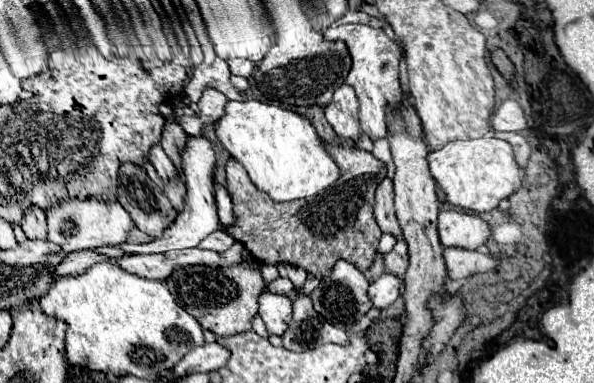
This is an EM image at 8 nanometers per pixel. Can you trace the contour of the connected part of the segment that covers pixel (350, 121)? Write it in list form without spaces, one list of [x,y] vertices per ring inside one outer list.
[[[341,85],[333,93],[333,99],[325,109],[325,119],[341,139],[357,141],[361,137],[357,113],[359,113],[359,103],[355,91],[349,85]]]

